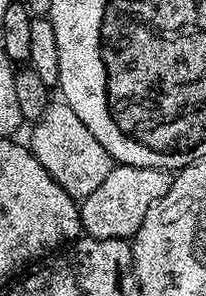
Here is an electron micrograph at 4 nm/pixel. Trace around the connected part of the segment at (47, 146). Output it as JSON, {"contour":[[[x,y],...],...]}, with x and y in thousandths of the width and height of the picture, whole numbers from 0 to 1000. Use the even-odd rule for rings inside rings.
{"contour":[[[311,345],[243,348],[238,368],[160,422],[160,449],[131,470],[131,497],[160,517],[165,534],[345,655],[359,676],[388,682],[422,655],[442,655],[485,622],[515,608],[519,588],[558,561],[558,544],[519,507],[500,507],[500,490],[403,426],[383,385],[345,372],[345,358]]]}

